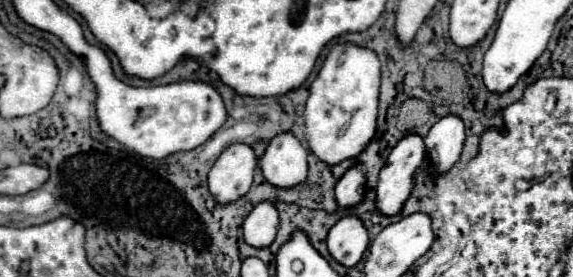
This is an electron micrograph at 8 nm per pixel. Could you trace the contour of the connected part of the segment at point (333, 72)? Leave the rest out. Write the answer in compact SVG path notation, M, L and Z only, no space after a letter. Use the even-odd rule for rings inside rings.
M336 44L326 56L322 70L310 86L304 110L306 140L310 150L328 166L336 166L348 158L356 158L376 134L378 116L380 62L368 48L354 44Z

